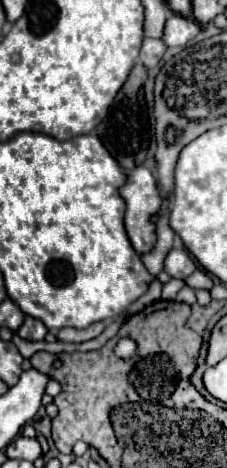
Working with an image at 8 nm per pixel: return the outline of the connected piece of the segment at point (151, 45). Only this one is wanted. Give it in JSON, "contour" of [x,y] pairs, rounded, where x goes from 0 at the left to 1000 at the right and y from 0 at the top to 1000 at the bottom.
{"contour":[[[634,83],[626,88],[626,105],[617,105],[617,130],[670,147],[696,139],[696,130],[714,126],[731,109],[731,96],[714,92],[714,83]]]}

